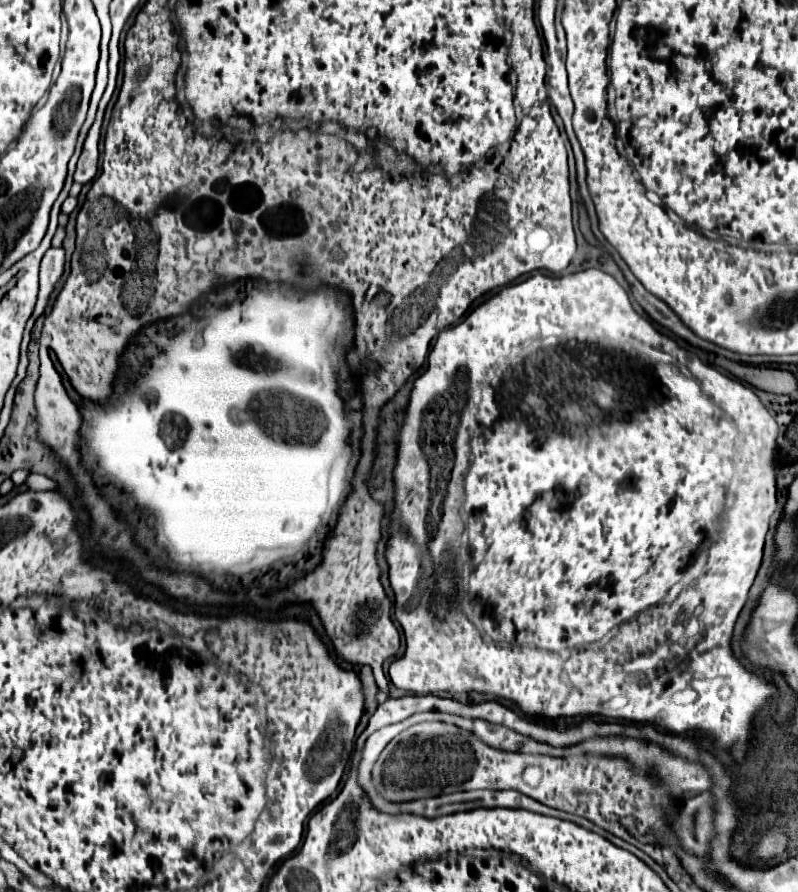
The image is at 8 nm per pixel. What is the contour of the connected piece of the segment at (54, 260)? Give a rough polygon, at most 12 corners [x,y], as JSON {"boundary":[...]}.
{"boundary":[[50,248],[40,264],[40,294],[52,294],[64,272],[64,248]]}

